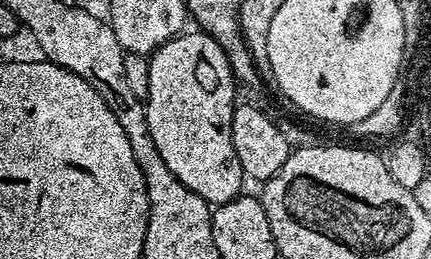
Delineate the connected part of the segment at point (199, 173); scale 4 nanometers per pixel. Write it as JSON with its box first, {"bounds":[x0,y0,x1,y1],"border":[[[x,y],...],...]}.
{"bounds":[145,32,243,208],"border":[[[182,32],[176,38],[167,40],[158,50],[148,55],[150,86],[145,98],[145,115],[147,128],[151,128],[151,140],[155,140],[155,148],[159,148],[159,156],[163,156],[163,164],[175,172],[175,176],[195,196],[199,196],[210,207],[216,208],[227,204],[242,193],[243,175],[239,156],[235,156],[233,143],[233,90],[235,79],[233,73],[222,63],[225,62],[223,48],[211,40],[211,36],[200,32]]]}

